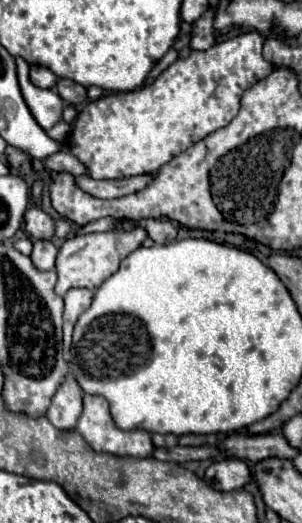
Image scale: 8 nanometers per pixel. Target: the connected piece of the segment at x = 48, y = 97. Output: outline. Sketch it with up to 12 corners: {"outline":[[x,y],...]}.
{"outline":[[24,59],[18,81],[24,101],[48,131],[62,119],[64,101],[56,91],[30,83]]}

